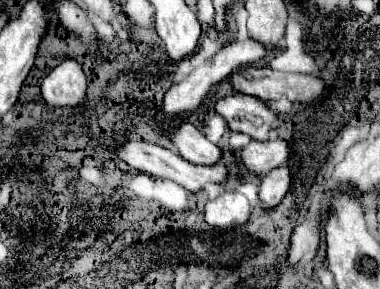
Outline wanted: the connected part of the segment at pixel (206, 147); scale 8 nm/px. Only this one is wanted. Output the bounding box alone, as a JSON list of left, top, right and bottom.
[169,123,223,167]

